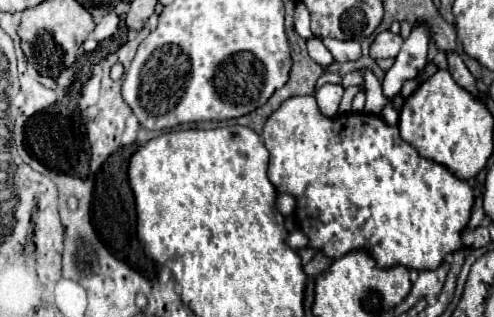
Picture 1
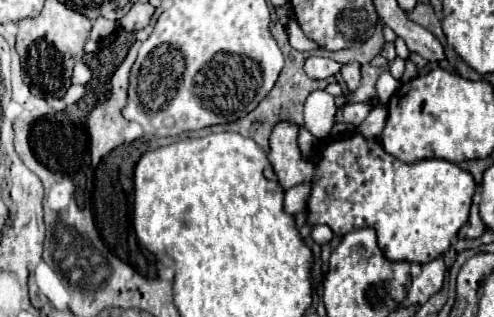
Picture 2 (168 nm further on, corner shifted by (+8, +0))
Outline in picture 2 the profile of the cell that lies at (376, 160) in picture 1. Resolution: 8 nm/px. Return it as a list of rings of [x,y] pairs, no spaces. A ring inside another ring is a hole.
[[[278,123],[270,135],[270,153],[272,171],[266,171],[266,177],[278,179],[284,189],[290,189],[304,181],[314,181],[310,199],[308,199],[308,223],[314,227],[318,223],[328,225],[336,235],[346,235],[350,231],[372,227],[378,233],[378,245],[384,255],[392,261],[410,261],[410,263],[428,263],[450,249],[452,237],[468,221],[468,211],[476,191],[476,181],[470,171],[458,167],[456,163],[444,159],[424,159],[414,165],[406,165],[396,157],[388,155],[378,141],[366,141],[362,135],[352,133],[342,139],[326,139],[320,145],[320,161],[314,165],[306,161],[296,143],[298,127],[290,123]]]

